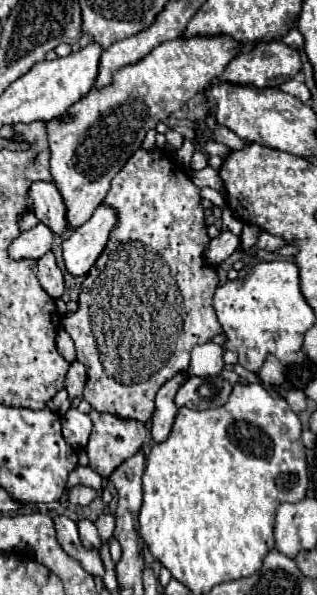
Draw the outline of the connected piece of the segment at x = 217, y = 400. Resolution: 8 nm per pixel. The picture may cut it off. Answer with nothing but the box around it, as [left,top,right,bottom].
[176,376,232,410]

